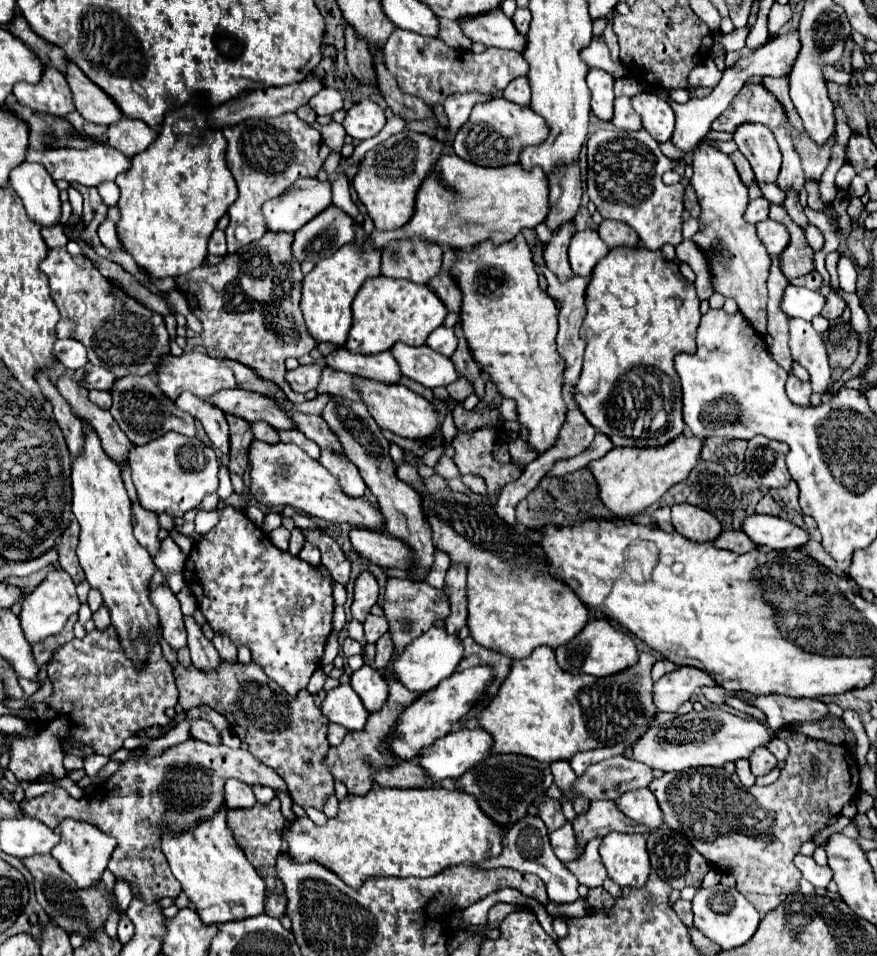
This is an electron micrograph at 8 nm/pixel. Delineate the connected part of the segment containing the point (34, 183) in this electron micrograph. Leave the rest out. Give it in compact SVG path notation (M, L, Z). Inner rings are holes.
M24 161L12 169L10 185L22 197L28 215L40 227L54 227L60 221L62 203L58 197L58 187L52 177L48 177L48 171L42 169L42 165Z

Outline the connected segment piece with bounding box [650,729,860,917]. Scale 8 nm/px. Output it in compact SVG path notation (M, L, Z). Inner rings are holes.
M788 729L778 731L778 737L786 741L790 755L776 783L768 787L744 787L738 775L730 775L726 769L684 769L676 773L664 773L662 777L650 783L650 791L656 795L658 805L664 813L664 823L670 829L684 833L694 849L704 855L716 869L728 873L736 879L736 889L742 893L760 913L760 917L768 915L776 909L790 893L798 893L798 881L802 873L794 867L792 859L798 853L804 841L810 841L812 835L824 829L836 815L840 815L842 807L856 797L860 785L860 769L854 755L844 745L832 745L826 741L810 739L808 735L794 733ZM818 757L820 773L814 777L812 761Z

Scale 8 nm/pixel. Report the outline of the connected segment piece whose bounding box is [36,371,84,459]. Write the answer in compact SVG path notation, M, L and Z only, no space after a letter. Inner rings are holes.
M42 371L36 375L36 381L44 393L44 397L52 403L54 407L54 417L64 433L68 451L72 453L72 457L76 459L80 455L80 449L84 449L84 423L72 413L72 409L68 407L68 403L64 401L64 397L58 393L58 389L52 385L52 381L48 379L48 375L44 375Z

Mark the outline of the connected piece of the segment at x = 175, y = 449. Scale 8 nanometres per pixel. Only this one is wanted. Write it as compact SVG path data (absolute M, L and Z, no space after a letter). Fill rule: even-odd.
M166 433L148 445L132 447L128 463L140 505L154 513L182 517L186 511L194 509L204 499L204 495L218 489L216 453L196 437L190 439L180 433Z

